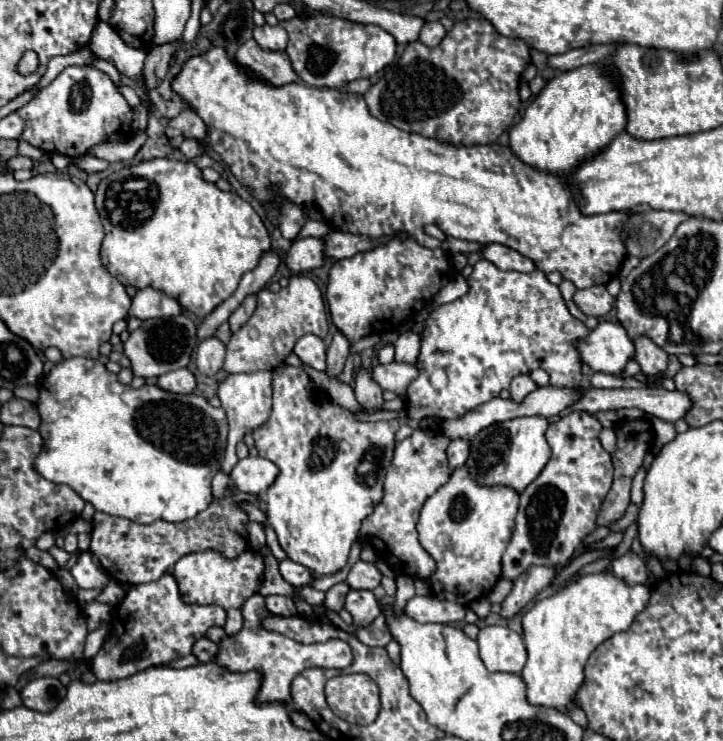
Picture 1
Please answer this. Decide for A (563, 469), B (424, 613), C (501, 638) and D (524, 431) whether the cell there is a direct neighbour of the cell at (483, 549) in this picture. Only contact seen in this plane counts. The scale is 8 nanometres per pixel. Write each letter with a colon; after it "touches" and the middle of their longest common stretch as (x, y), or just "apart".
A: touches (511, 535)
B: touches (449, 601)
C: apart
D: touches (488, 485)

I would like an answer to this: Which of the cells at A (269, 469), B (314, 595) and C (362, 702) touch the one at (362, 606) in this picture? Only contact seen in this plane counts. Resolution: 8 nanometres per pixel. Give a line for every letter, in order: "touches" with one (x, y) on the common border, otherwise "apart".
A: apart
B: apart
C: apart

